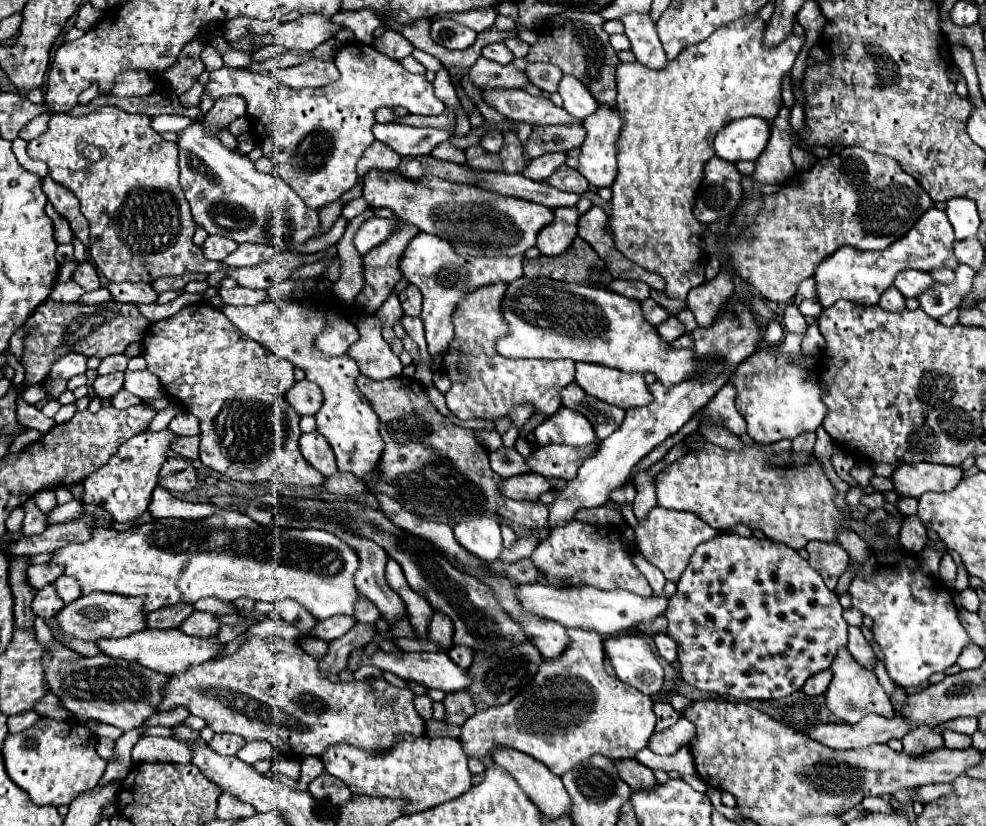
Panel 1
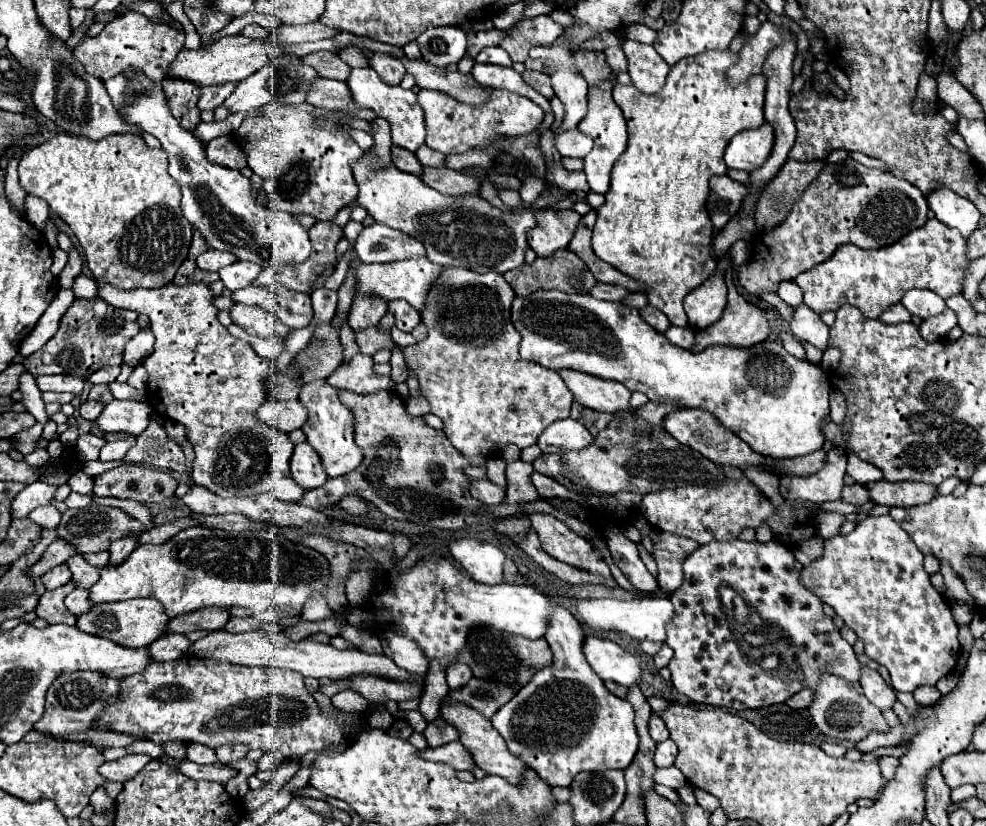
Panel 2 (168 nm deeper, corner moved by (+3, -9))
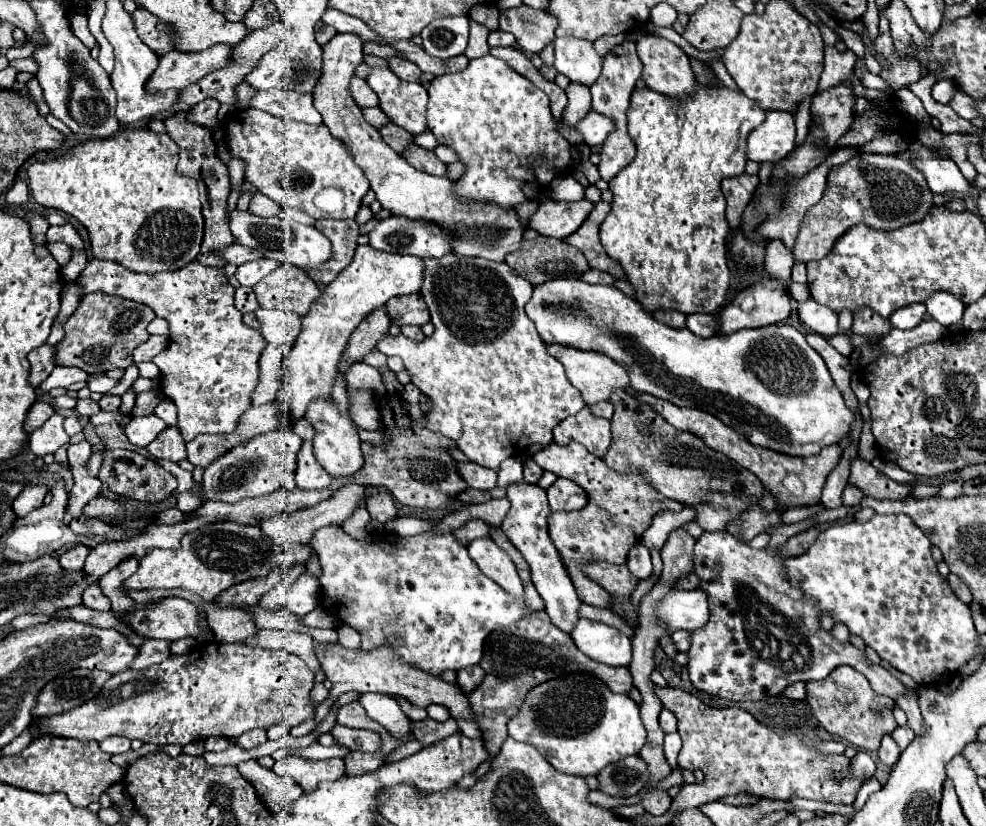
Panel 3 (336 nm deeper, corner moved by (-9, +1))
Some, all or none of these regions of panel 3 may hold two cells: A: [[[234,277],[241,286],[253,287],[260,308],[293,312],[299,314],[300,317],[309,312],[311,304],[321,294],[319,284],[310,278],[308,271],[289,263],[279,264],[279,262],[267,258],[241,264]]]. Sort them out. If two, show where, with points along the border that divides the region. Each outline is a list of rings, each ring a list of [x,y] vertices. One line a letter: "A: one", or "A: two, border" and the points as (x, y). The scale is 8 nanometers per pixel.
A: two, border (279, 265), (261, 277), (252, 286)

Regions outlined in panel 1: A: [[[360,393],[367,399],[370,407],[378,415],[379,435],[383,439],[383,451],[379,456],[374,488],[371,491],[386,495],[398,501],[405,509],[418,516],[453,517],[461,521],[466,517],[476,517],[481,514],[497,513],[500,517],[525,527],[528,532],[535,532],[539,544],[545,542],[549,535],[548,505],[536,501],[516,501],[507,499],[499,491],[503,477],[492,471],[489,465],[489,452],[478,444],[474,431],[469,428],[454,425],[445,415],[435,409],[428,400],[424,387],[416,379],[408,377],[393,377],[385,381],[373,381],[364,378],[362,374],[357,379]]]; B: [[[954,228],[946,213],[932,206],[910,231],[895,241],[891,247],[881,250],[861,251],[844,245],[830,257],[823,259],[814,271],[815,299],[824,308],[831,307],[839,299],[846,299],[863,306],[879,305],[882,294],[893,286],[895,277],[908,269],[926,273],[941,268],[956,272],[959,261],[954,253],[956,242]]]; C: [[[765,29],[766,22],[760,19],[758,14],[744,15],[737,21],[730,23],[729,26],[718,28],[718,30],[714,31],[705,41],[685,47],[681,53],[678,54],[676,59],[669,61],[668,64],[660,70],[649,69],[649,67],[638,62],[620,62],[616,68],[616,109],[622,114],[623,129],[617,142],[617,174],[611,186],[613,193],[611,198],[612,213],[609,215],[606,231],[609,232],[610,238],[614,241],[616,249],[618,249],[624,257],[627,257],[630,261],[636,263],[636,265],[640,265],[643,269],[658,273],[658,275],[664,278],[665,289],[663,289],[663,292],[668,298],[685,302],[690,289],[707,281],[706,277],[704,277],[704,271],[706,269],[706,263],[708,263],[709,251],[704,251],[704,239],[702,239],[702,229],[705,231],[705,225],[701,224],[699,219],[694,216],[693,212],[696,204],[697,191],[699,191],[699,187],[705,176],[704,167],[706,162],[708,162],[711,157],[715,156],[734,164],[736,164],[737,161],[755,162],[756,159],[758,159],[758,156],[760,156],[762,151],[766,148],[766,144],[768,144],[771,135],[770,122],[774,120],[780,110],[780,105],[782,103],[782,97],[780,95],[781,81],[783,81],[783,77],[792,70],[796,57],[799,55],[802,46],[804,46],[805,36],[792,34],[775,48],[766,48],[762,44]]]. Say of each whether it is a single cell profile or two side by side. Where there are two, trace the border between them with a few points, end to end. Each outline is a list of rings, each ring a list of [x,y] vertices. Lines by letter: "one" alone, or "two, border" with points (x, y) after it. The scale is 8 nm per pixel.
A: one
B: one
C: two, border (769, 123), (754, 115), (728, 122), (713, 138), (712, 146), (716, 155)

